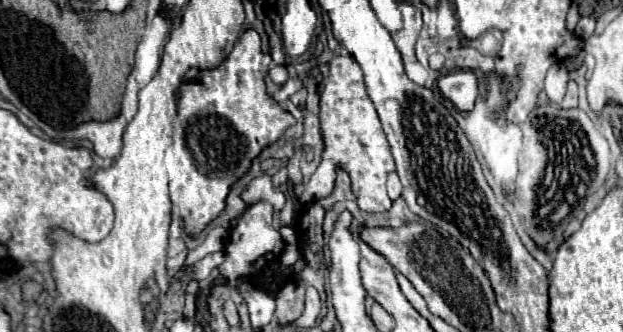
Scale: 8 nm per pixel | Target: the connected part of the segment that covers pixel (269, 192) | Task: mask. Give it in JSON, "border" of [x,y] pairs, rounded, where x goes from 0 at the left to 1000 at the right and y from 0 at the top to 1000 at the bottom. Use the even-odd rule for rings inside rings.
{"border":[[[416,530],[416,536],[406,536],[396,566],[387,578],[387,596],[393,614],[409,614],[409,608],[419,608],[419,602],[429,602],[441,620],[441,633],[451,633],[454,614],[457,614],[457,590],[438,566],[435,554],[435,530]]]}

